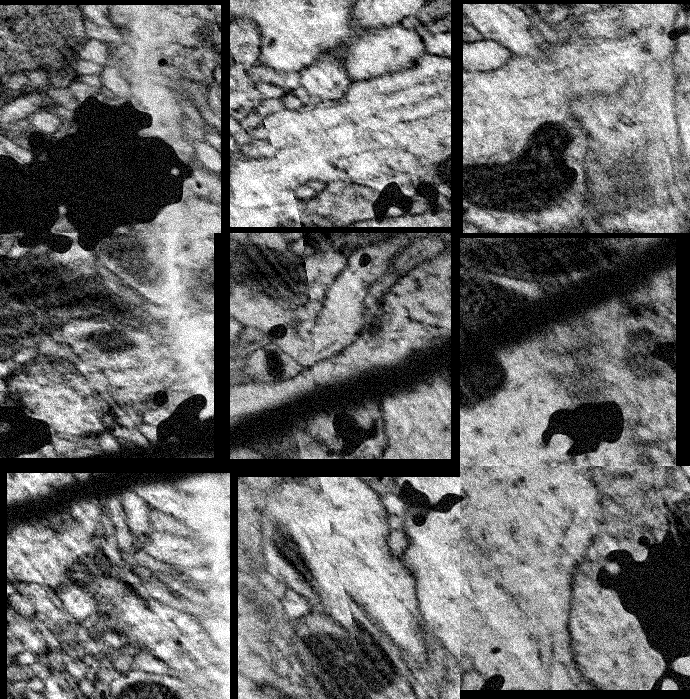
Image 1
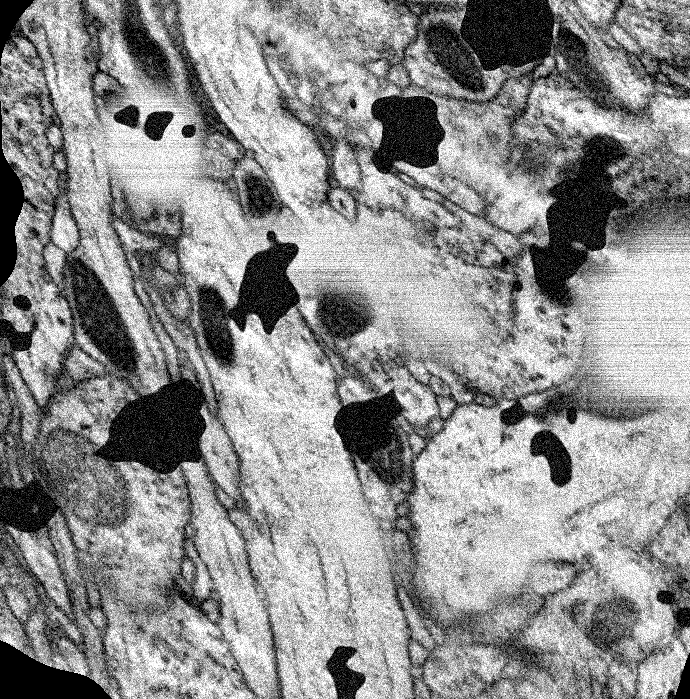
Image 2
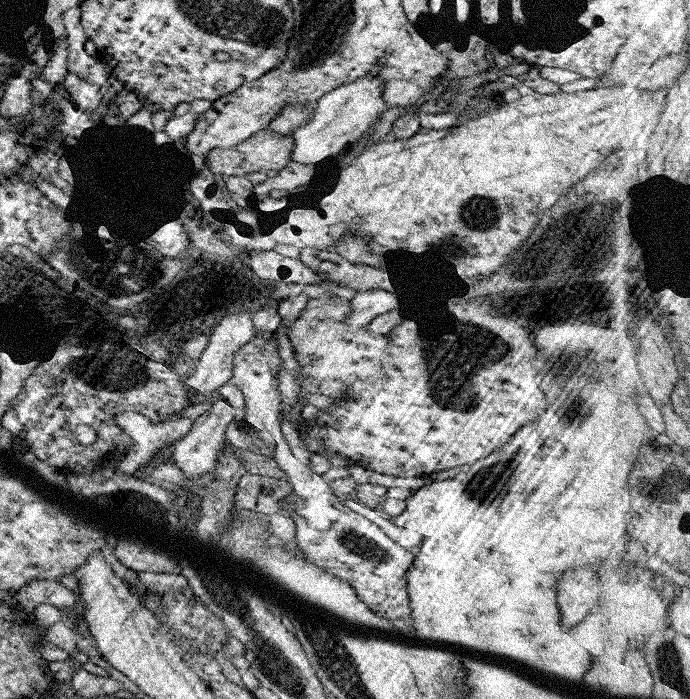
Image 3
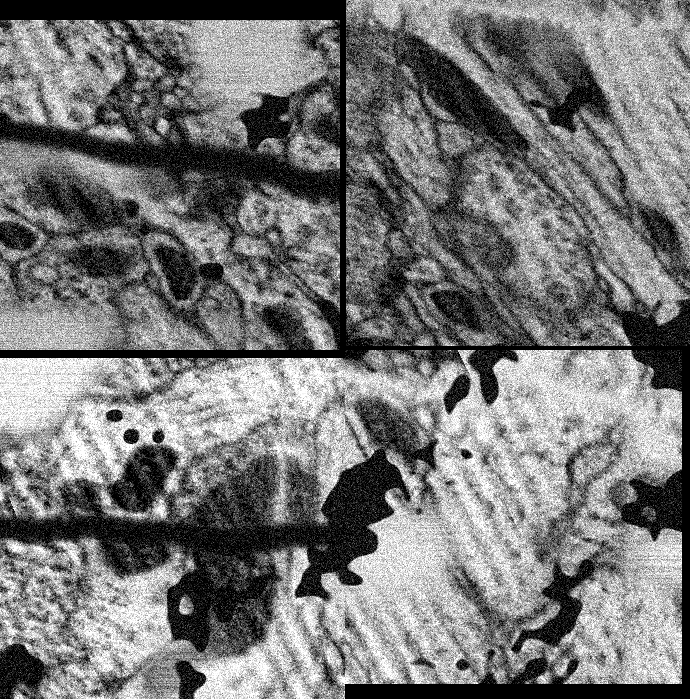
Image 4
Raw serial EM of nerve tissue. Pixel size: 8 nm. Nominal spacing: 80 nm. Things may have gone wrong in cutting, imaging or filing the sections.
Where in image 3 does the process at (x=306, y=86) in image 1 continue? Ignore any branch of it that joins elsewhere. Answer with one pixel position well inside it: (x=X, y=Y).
(x=340, y=117)

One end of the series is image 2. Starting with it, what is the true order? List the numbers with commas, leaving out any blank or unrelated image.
2, 4, 3, 1

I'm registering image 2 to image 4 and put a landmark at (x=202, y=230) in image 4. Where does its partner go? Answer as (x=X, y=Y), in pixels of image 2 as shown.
(x=294, y=171)

